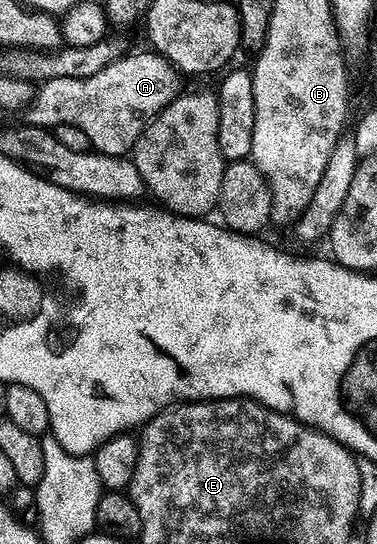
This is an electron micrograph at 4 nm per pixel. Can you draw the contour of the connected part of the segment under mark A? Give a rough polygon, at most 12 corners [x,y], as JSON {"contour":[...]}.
{"contour":[[154,50],[37,87],[27,123],[124,156],[178,95]]}

